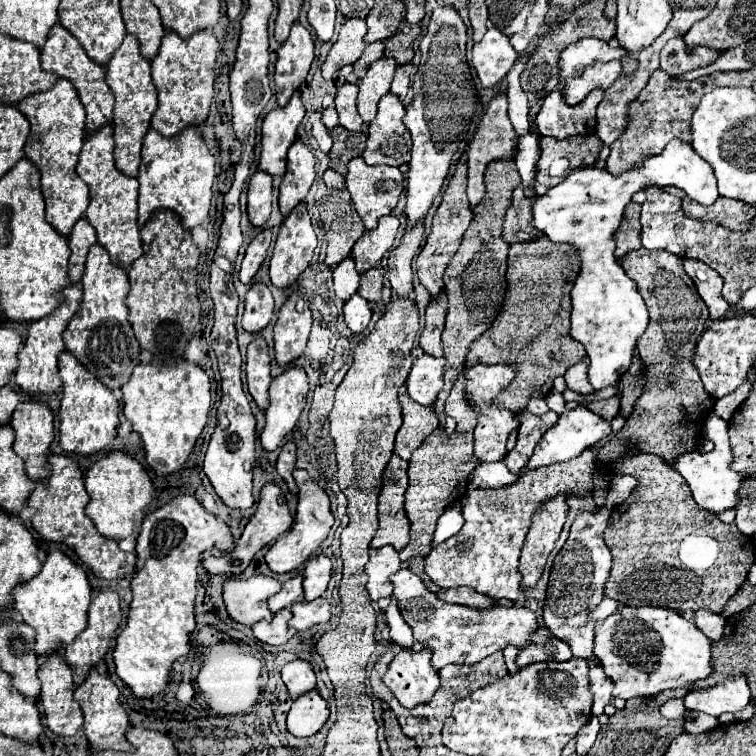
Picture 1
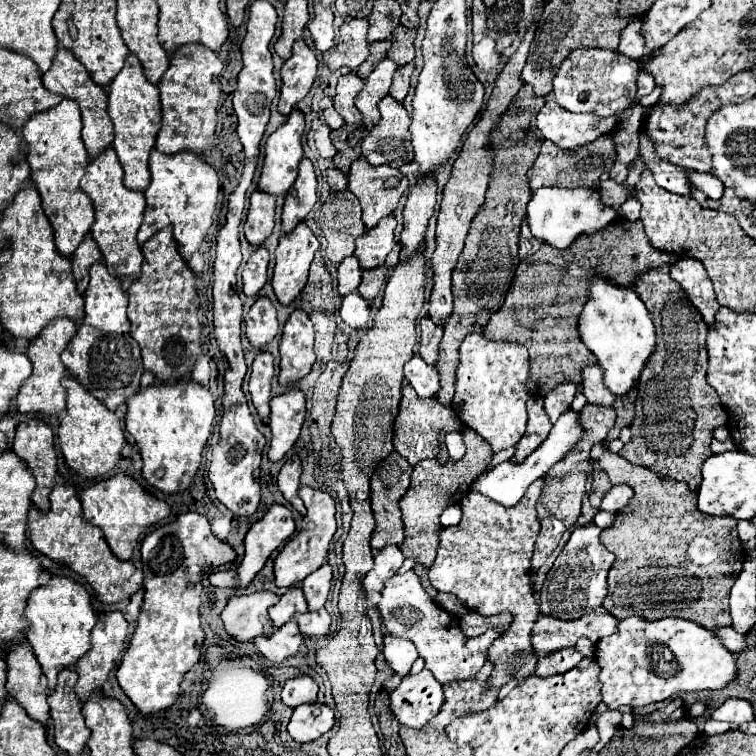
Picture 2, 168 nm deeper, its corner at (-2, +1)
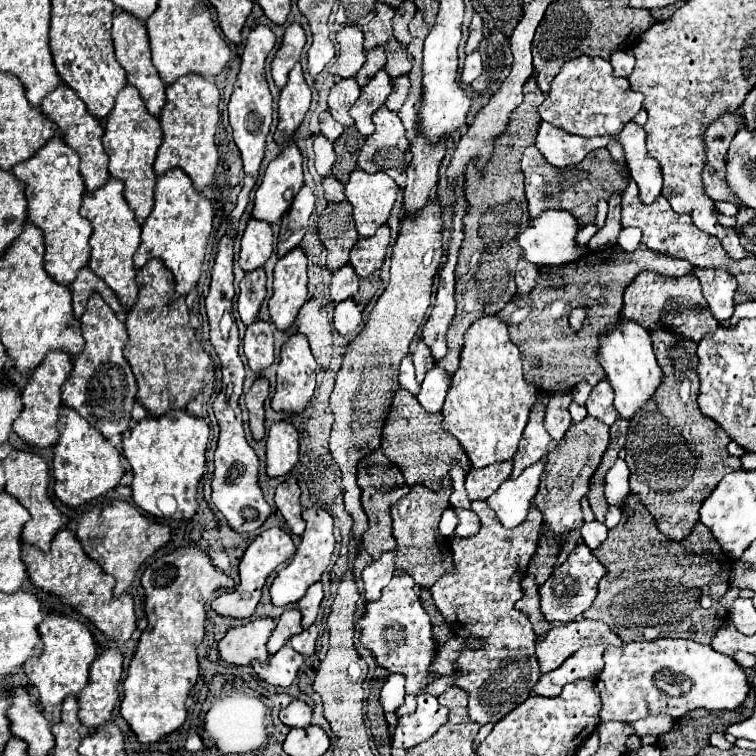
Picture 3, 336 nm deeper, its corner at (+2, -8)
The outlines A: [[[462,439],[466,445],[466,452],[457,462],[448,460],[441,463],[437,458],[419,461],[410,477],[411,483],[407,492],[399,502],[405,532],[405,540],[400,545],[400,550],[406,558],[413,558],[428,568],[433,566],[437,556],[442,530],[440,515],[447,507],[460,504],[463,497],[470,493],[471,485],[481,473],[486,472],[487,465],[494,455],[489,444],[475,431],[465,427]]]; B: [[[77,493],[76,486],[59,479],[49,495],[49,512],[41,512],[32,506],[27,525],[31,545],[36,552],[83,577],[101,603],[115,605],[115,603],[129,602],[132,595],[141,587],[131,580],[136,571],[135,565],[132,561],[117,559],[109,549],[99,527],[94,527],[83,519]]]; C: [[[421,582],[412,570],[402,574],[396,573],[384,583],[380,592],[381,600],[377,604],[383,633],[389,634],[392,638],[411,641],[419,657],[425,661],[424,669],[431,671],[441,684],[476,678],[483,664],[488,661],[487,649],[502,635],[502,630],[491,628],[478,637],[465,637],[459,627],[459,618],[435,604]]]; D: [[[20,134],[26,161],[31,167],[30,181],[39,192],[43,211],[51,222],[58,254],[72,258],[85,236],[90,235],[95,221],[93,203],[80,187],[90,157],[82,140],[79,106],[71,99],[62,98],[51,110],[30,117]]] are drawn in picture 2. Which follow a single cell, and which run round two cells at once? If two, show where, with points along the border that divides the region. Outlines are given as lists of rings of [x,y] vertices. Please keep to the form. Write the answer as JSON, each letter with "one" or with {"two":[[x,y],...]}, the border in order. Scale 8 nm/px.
{"A":"one","B":"one","C":"one","D":"one"}

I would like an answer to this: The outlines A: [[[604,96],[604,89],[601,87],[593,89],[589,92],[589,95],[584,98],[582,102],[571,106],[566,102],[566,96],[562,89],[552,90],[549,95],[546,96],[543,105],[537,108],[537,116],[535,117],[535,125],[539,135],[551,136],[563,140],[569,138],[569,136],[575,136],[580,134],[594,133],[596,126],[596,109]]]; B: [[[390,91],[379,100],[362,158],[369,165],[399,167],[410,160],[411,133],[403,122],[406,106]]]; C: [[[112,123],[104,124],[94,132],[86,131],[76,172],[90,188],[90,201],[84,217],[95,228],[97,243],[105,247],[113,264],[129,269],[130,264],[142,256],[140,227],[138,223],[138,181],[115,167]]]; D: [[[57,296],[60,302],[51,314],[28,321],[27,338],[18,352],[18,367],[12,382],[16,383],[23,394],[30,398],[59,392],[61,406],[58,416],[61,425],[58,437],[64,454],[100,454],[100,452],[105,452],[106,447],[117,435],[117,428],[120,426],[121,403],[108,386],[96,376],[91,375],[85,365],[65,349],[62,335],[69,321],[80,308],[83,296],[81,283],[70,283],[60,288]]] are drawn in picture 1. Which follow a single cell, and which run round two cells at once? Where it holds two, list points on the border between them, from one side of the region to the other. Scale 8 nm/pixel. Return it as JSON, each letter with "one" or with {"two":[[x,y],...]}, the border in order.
{"A":"one","B":"one","C":"one","D":{"two":[[64,349],[57,356],[58,374],[61,378],[59,391]]}}

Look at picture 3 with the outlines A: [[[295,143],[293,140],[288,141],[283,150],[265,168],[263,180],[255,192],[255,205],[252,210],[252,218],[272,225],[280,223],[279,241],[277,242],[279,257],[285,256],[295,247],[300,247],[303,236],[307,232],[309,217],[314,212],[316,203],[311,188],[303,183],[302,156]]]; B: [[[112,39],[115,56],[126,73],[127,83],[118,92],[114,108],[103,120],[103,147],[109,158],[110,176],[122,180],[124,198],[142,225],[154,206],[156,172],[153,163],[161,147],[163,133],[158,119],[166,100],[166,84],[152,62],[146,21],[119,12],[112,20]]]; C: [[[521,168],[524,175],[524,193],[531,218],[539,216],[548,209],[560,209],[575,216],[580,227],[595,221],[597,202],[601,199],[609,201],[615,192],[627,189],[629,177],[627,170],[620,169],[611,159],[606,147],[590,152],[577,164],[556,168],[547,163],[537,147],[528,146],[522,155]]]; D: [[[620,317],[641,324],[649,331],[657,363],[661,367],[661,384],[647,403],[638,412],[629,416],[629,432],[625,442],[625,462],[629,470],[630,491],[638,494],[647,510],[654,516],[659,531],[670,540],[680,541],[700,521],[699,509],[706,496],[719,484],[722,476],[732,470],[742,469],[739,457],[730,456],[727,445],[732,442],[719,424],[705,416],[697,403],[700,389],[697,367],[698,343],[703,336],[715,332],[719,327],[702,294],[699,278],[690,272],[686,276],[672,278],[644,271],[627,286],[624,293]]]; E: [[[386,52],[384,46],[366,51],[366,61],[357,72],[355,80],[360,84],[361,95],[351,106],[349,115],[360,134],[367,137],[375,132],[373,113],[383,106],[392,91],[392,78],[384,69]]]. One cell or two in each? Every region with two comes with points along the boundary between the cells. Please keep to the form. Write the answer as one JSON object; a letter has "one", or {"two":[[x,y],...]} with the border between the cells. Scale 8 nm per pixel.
{"A":{"two":[[304,184],[292,198],[288,210],[281,217],[280,222]]},"B":{"two":[[128,83],[138,91],[146,109],[157,117]]},"C":"one","D":{"two":[[650,331],[658,322],[698,342]]},"E":{"two":[[383,69],[380,69],[362,89]]}}

